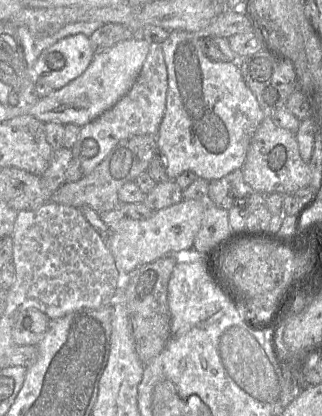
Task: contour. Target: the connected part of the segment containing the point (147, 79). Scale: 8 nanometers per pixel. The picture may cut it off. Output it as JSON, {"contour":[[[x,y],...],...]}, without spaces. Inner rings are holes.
{"contour":[[[151,43],[142,69],[129,92],[111,109],[81,127],[72,156],[80,161],[83,176],[90,174],[116,144],[139,135],[157,134],[166,108],[167,67],[161,44]]]}

